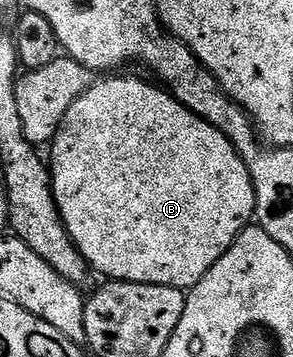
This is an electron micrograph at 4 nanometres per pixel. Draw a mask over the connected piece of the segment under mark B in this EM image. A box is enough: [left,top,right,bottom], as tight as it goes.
[49,77,256,289]

